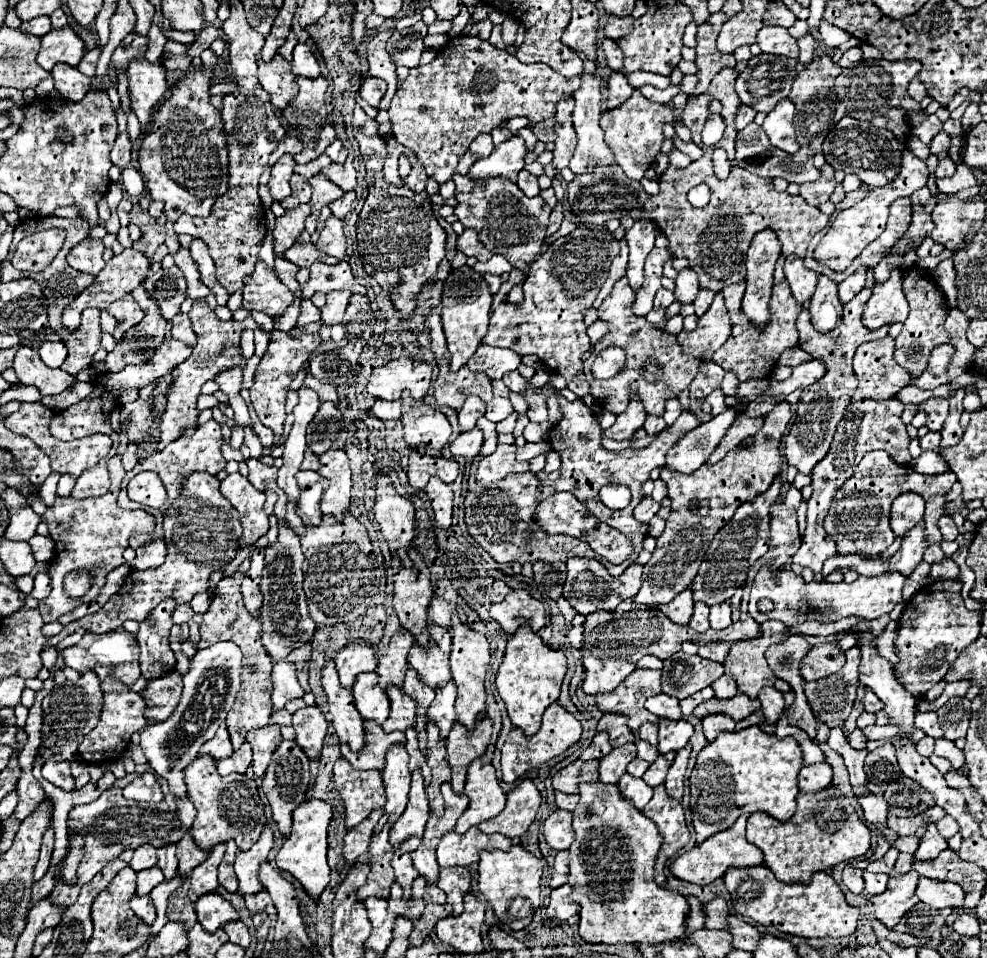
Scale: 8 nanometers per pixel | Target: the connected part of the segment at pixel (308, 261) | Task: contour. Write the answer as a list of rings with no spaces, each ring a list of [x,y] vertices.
[[[306,231],[300,233],[300,237],[296,239],[296,243],[284,253],[284,259],[292,261],[298,267],[310,267],[314,261],[326,261],[330,257],[326,257],[324,253],[320,253],[314,243],[310,241],[310,235]]]

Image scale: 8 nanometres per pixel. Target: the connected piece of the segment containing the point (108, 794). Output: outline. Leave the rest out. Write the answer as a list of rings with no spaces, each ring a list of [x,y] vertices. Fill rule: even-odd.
[[[126,775],[122,779],[116,779],[116,783],[106,789],[96,801],[88,803],[88,805],[76,805],[70,815],[68,815],[68,829],[72,831],[82,831],[82,837],[86,841],[84,847],[84,859],[82,859],[82,867],[78,869],[78,883],[76,885],[66,885],[64,879],[58,879],[50,899],[54,899],[54,903],[62,903],[66,907],[70,907],[78,893],[80,887],[88,881],[92,881],[92,877],[106,867],[106,863],[110,863],[112,859],[116,859],[122,851],[126,849],[136,849],[140,845],[154,845],[154,847],[164,847],[170,843],[178,843],[192,827],[192,821],[196,817],[196,807],[190,801],[188,795],[184,797],[176,797],[168,791],[166,779],[160,779],[162,791],[164,791],[164,799],[160,803],[142,803],[142,801],[130,801],[124,799],[122,789],[134,779],[132,775]]]

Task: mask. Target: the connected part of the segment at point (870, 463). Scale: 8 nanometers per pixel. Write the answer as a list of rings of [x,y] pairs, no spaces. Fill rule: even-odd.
[[[886,451],[866,453],[864,459],[858,463],[850,481],[846,481],[838,489],[826,517],[826,531],[830,531],[830,537],[834,537],[840,555],[862,551],[864,555],[878,557],[894,541],[894,533],[890,531],[888,525],[892,501],[906,489],[918,491],[918,495],[922,495],[928,501],[934,495],[946,495],[952,489],[954,481],[956,475],[952,471],[946,471],[942,475],[920,475],[910,465],[902,467],[894,463]]]

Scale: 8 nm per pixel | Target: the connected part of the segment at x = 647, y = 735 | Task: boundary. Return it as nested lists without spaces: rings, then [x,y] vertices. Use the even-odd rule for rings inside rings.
[[[642,723],[642,727],[638,729],[638,737],[648,741],[650,745],[658,745],[658,725],[654,725],[654,723]]]

